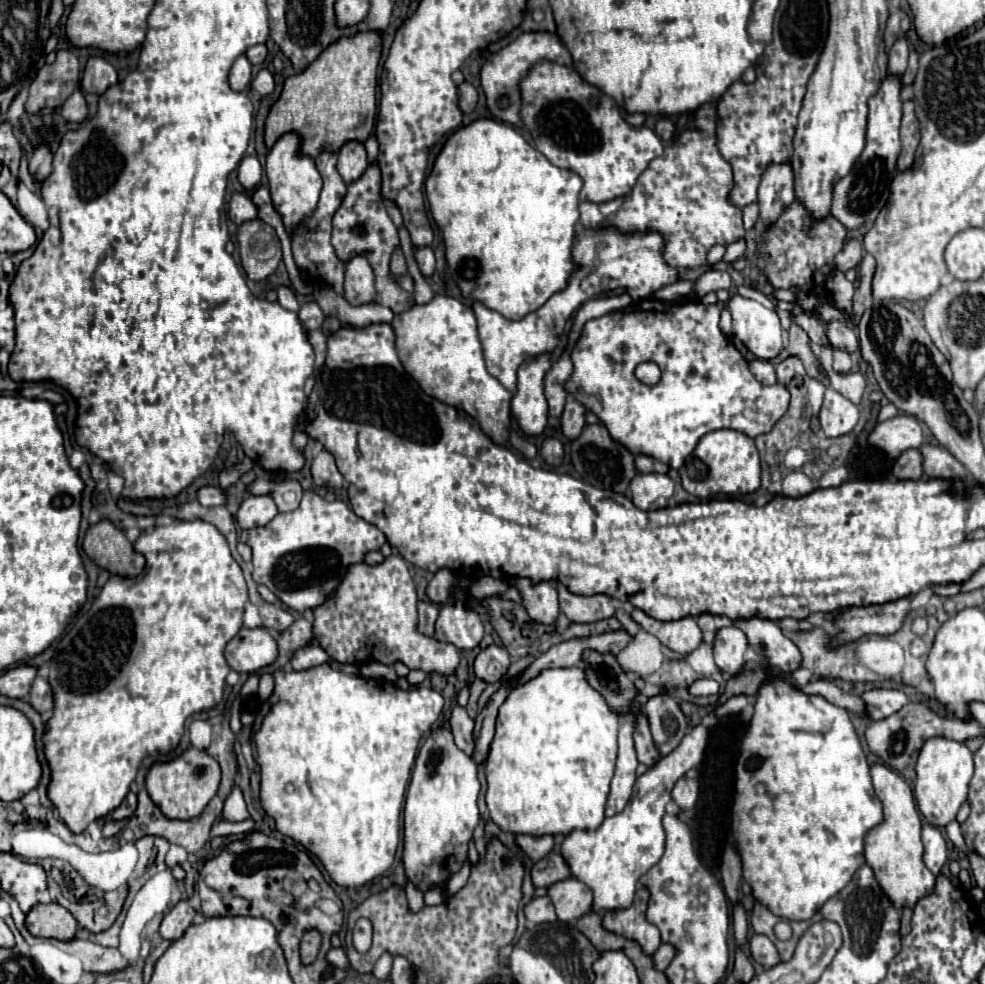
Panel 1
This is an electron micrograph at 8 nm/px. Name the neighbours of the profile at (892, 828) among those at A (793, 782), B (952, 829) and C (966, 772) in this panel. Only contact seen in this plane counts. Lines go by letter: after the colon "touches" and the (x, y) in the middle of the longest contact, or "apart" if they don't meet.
A: touches (882, 812)
B: apart
C: touches (915, 801)

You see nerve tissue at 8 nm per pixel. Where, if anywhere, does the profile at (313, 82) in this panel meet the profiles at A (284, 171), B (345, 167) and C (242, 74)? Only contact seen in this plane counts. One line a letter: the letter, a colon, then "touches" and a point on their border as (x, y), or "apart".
A: touches (300, 142)
B: touches (348, 141)
C: apart

